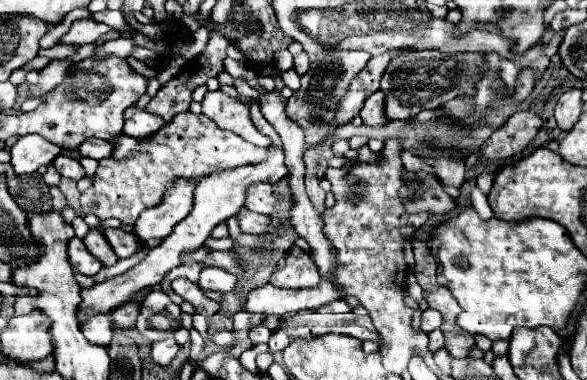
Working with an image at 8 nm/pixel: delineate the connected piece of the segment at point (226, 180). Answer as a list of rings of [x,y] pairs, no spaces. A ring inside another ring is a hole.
[[[271,145],[267,161],[261,161],[261,163],[255,163],[255,165],[243,165],[243,167],[235,167],[235,169],[225,169],[225,171],[217,171],[217,173],[203,177],[203,181],[199,181],[199,185],[195,187],[193,211],[179,225],[175,225],[171,235],[165,237],[161,241],[161,245],[153,247],[135,267],[131,267],[123,275],[117,275],[109,281],[103,281],[103,283],[95,283],[95,287],[89,287],[89,289],[81,289],[81,303],[83,303],[81,311],[83,311],[83,315],[79,315],[79,319],[89,319],[91,315],[97,315],[97,313],[111,313],[121,303],[129,301],[131,299],[129,295],[135,295],[145,287],[159,285],[171,269],[181,265],[181,253],[183,251],[187,253],[187,251],[199,249],[205,243],[205,239],[211,235],[215,225],[233,217],[243,207],[247,185],[261,183],[261,181],[277,183],[279,179],[287,177],[289,171],[287,171],[283,159],[285,159],[283,149]]]

